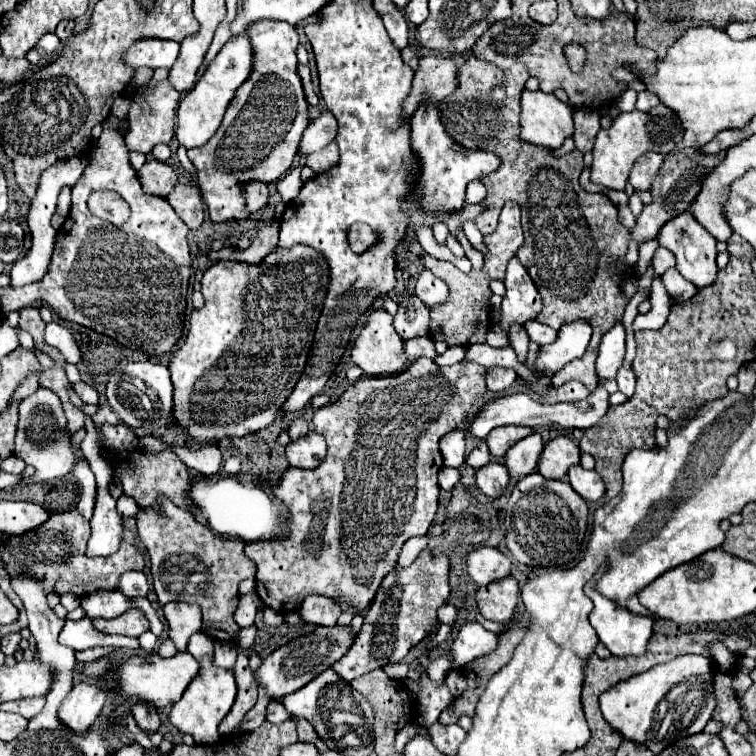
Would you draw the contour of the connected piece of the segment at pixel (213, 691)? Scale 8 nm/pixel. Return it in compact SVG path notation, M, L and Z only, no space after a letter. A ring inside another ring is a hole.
M201 632L193 634L187 650L199 662L201 670L199 670L197 678L193 678L193 682L189 684L189 690L185 690L181 700L173 704L173 708L169 712L169 722L175 728L179 728L181 732L191 734L197 744L213 744L219 738L219 732L217 732L219 722L227 716L227 712L231 710L231 706L235 702L235 694L237 694L235 676L229 670L217 670L217 666L213 666L213 640L207 638L205 634L201 634Z

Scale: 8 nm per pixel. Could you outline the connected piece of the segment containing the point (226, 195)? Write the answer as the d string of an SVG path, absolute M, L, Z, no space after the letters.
M265 20L253 22L247 36L253 42L253 74L239 86L211 140L199 148L187 150L213 222L249 218L239 190L241 184L251 180L277 182L283 178L293 164L301 134L309 124L309 106L297 74L295 48L299 36L295 28L287 22Z

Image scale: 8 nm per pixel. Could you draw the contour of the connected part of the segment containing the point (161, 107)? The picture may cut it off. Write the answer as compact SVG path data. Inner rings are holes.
M161 80L157 84L145 84L141 90L137 90L137 94L135 94L131 106L129 106L129 112L127 112L129 128L123 136L127 150L149 154L155 144L159 144L159 142L167 144L175 134L176 114L180 100L181 94L177 90L173 90L173 86L169 86L169 80ZM139 100L147 102L147 106L151 110L149 114L143 114Z

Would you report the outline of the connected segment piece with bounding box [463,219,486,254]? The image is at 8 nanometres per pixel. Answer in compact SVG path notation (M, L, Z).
M466 220L463 225L463 230L465 230L465 235L470 242L470 244L481 253L486 253L486 246L484 244L484 236L481 234L479 230L477 230L477 226L475 226L474 220Z

